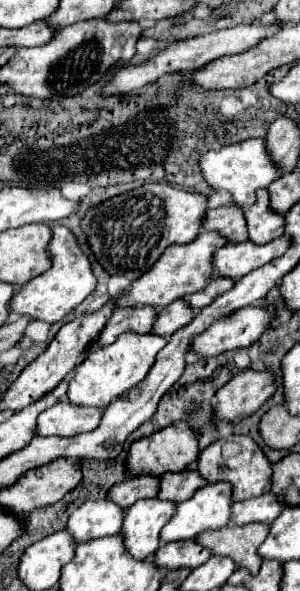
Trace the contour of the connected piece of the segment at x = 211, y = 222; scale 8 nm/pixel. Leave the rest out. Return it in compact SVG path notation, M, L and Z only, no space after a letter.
M237 204L219 206L213 210L207 210L203 230L217 230L221 232L229 242L245 242L249 238L247 232L247 220L243 216L243 208Z

